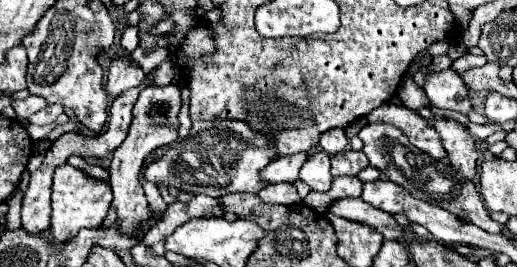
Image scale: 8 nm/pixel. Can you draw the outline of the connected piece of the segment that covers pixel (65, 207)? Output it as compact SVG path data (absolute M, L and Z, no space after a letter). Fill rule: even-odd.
M63 164L53 174L53 196L51 196L51 228L49 238L55 244L65 244L71 240L81 228L99 228L107 216L111 204L111 188L105 182L93 180L81 170Z

